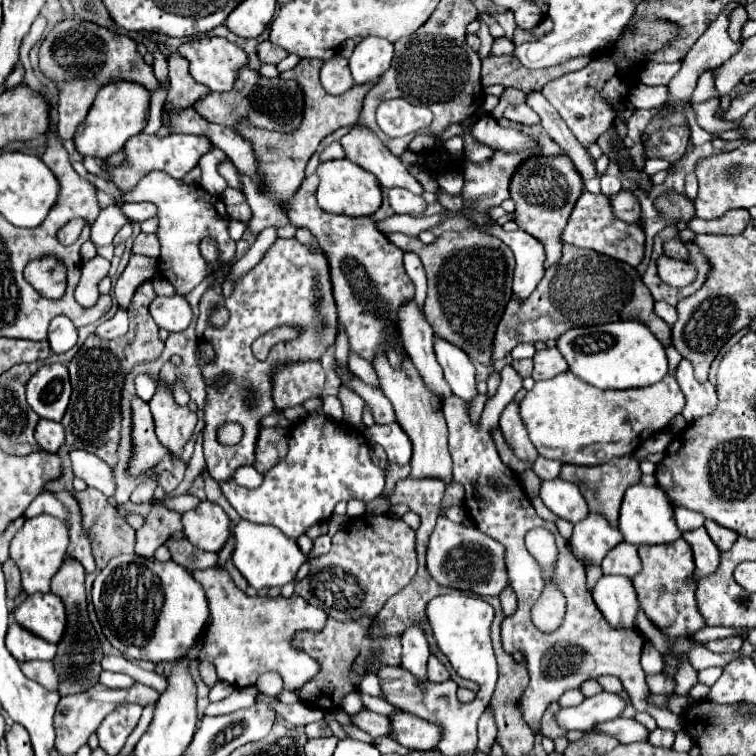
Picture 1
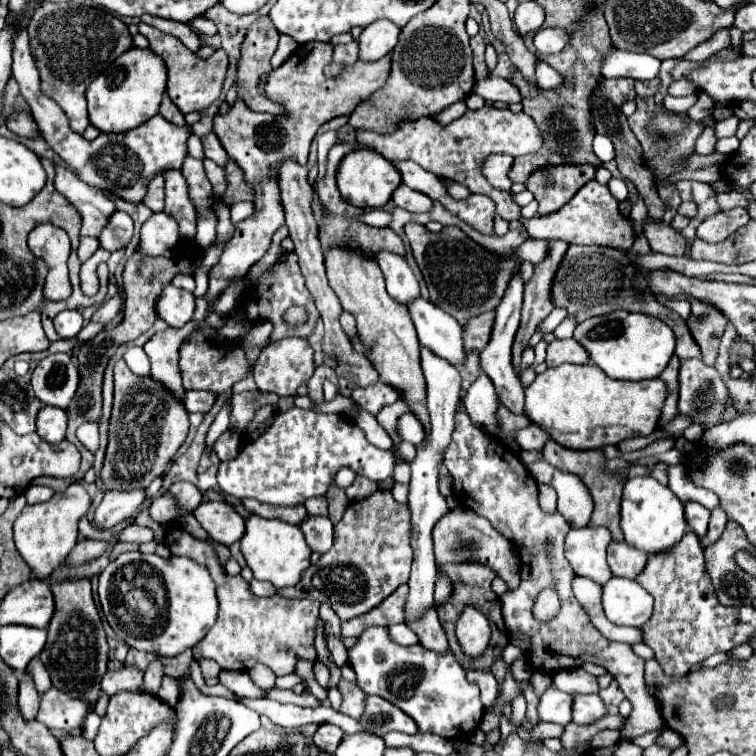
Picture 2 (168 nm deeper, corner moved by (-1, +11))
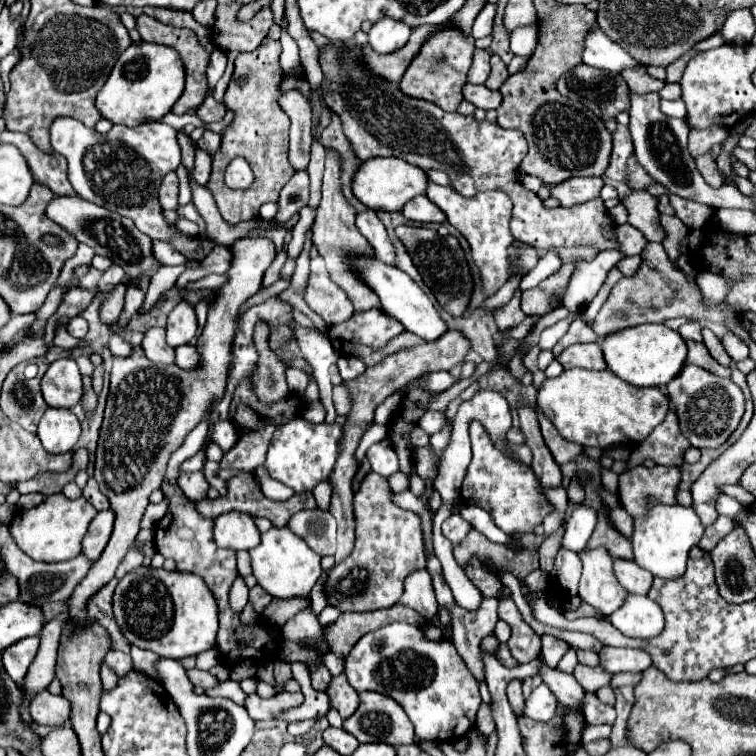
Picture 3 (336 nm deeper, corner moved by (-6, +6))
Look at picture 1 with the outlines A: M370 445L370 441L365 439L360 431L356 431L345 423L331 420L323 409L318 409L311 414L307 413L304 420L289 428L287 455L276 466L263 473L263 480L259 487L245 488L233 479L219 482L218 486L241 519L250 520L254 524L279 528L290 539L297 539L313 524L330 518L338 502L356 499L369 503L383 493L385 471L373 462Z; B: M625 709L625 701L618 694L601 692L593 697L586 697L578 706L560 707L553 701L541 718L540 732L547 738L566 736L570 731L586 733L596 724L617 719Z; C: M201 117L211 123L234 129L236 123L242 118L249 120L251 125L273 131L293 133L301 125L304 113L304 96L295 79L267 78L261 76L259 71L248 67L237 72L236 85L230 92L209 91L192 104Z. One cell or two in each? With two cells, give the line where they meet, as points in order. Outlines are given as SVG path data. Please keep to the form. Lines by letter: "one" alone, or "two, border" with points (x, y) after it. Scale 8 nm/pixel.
A: one
B: two, border (560, 707), (553, 714), (553, 718), (560, 727), (568, 732)
C: one

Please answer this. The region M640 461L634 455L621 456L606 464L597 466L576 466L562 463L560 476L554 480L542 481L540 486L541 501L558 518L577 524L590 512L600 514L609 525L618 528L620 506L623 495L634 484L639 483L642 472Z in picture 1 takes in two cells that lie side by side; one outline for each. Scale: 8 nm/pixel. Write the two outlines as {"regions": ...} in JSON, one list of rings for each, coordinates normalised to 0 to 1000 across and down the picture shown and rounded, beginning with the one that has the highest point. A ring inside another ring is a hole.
{"regions":[[[[839,602],[821,603],[807,608],[802,614],[790,616],[762,616],[743,612],[741,630],[738,632],[749,638],[758,638],[766,643],[780,677],[794,680],[804,688],[806,694],[817,698],[817,688],[820,683],[820,669],[824,663],[824,655],[839,640],[845,639],[849,624],[845,620],[847,610],[839,606]]],[[[741,632],[717,636],[716,663],[738,685],[763,693],[780,680],[776,664],[766,643]]]]}

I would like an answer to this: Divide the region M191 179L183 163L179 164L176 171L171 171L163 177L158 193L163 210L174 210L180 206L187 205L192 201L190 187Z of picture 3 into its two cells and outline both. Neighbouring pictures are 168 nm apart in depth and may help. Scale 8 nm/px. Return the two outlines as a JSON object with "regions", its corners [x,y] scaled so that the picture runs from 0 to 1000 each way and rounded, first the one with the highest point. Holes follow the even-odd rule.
{"regions":[[[[242,216],[237,217],[237,221],[234,221],[231,228],[235,233],[234,237],[237,237],[237,257],[234,258],[234,269],[239,274],[254,266],[255,254],[251,247],[253,237],[250,235],[250,229]]],[[[226,226],[216,234],[209,255],[209,266],[212,266],[216,278],[233,279],[237,274],[235,257],[237,257],[237,237],[234,237],[231,226]]]]}

